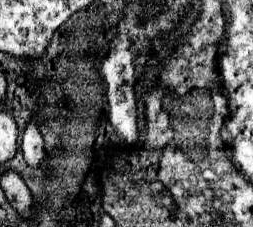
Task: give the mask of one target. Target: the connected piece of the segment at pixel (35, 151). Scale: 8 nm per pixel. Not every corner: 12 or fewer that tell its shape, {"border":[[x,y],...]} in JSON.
{"border":[[35,122],[23,134],[21,150],[31,168],[39,168],[47,152]]}

